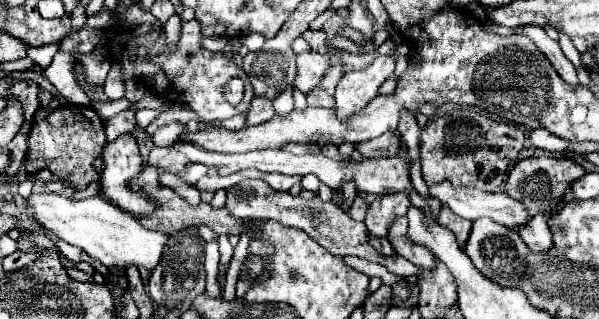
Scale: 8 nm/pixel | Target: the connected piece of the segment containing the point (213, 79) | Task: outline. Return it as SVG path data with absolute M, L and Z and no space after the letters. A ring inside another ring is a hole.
M188 21L188 23L182 23L180 47L174 53L164 51L164 53L156 55L152 59L152 63L130 63L128 61L128 53L120 53L118 45L116 45L114 57L122 59L122 77L124 79L132 79L136 75L136 65L138 65L138 77L154 81L154 87L152 87L154 95L158 95L158 97L162 97L166 101L186 103L198 115L200 121L216 123L216 121L224 121L224 119L230 119L234 115L246 113L248 107L250 107L250 101L252 101L254 93L252 93L252 85L248 83L248 77L246 77L244 69L238 67L238 65L230 65L230 61L226 57L222 59L222 53L212 53L212 51L202 49L200 41L202 41L202 35L200 35L198 21ZM232 77L240 77L244 81L244 85L246 85L244 99L238 105L230 105L224 99L224 91L222 91L222 87Z

